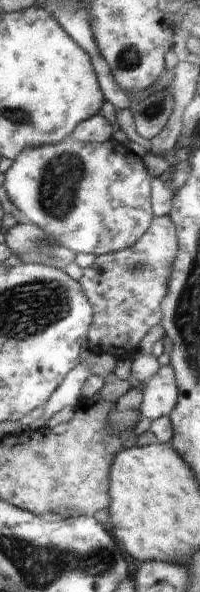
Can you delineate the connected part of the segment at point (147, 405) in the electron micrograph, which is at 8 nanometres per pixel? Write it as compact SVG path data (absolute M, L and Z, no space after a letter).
M171 365L160 366L159 372L143 385L143 400L141 401L141 416L155 420L168 416L177 404L177 384Z

